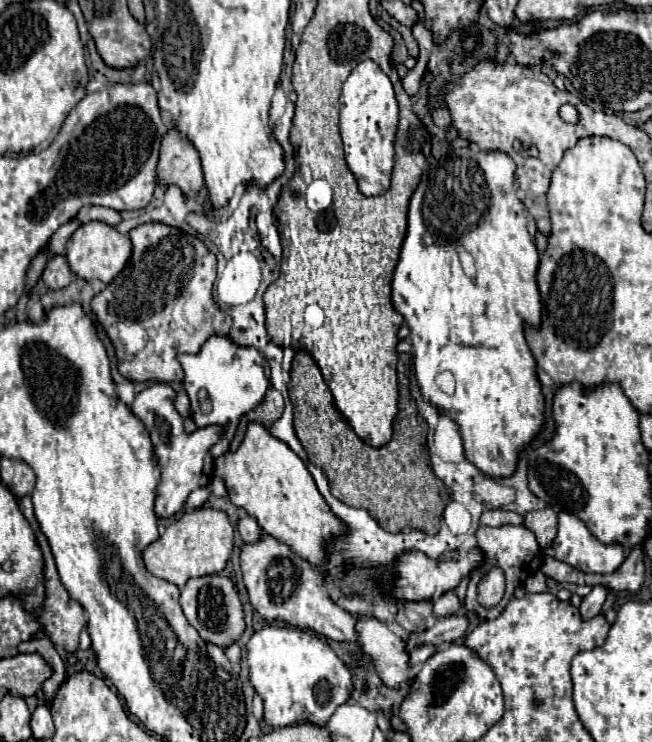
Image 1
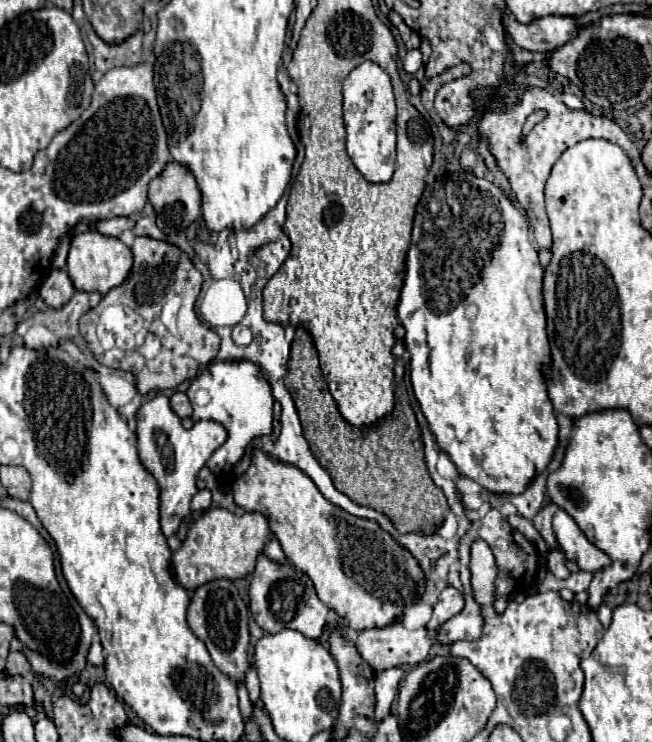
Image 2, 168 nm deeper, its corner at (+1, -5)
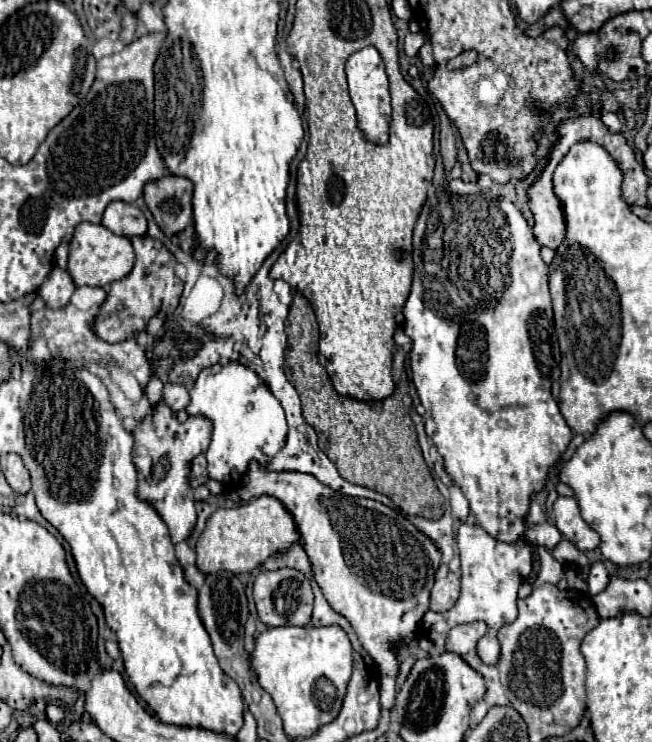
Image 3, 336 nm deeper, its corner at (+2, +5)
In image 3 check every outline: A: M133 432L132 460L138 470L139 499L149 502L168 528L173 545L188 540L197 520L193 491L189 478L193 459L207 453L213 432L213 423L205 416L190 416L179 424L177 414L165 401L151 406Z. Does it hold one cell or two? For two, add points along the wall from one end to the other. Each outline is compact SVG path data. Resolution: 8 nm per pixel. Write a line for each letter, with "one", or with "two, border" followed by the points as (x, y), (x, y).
A: one

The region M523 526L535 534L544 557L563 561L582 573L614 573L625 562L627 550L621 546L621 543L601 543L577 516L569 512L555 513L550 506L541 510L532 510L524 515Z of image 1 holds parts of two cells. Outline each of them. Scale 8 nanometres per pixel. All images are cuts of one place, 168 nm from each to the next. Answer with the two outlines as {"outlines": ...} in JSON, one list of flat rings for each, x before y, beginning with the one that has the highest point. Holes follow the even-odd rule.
{"outlines":[[[548,506,524,515,523,526,531,530,542,548,550,548,558,533,558,513]],[[569,512,558,513,558,533,550,548,542,548,544,557,563,561,582,573,610,574,625,562,627,550,621,543,601,543,577,516]]]}

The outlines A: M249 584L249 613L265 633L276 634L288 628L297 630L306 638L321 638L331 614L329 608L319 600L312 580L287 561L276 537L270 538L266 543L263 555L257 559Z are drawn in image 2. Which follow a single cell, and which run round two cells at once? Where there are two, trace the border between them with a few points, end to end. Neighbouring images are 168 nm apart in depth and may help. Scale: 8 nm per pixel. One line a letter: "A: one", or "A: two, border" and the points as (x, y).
A: two, border (263, 555), (265, 554), (273, 561), (287, 562)

